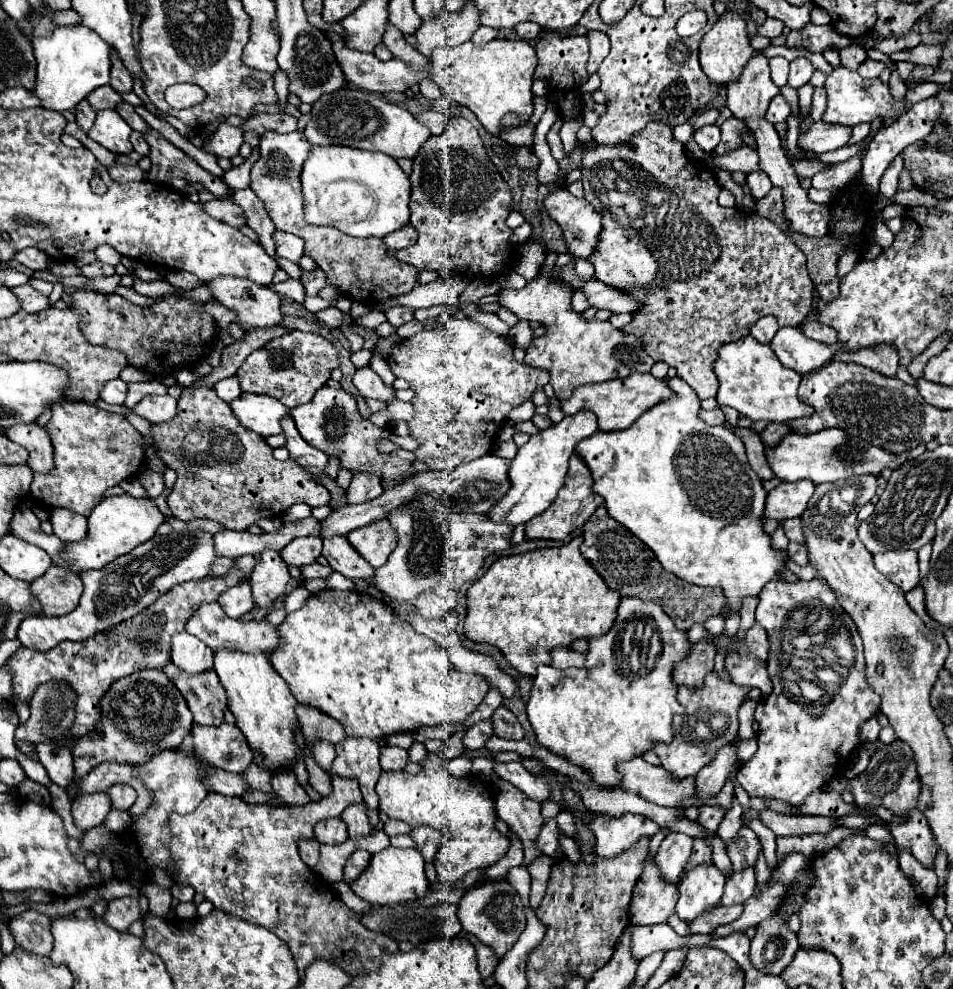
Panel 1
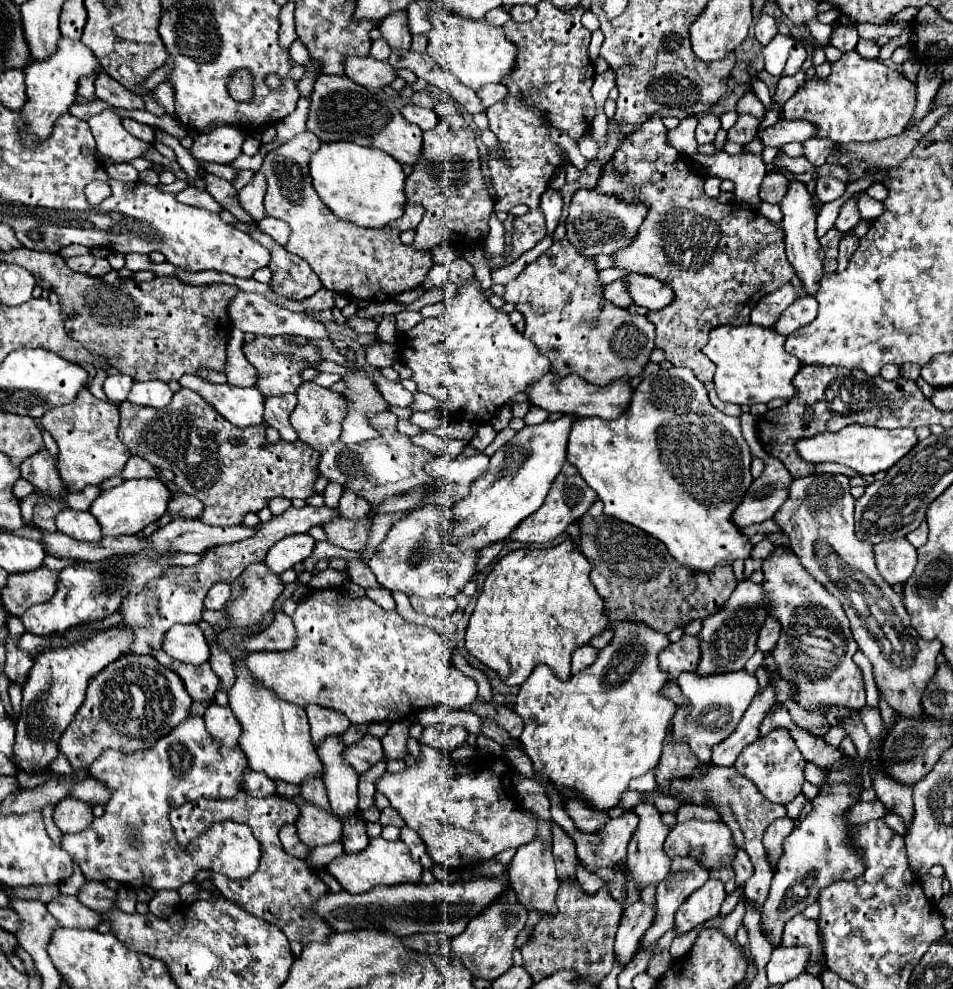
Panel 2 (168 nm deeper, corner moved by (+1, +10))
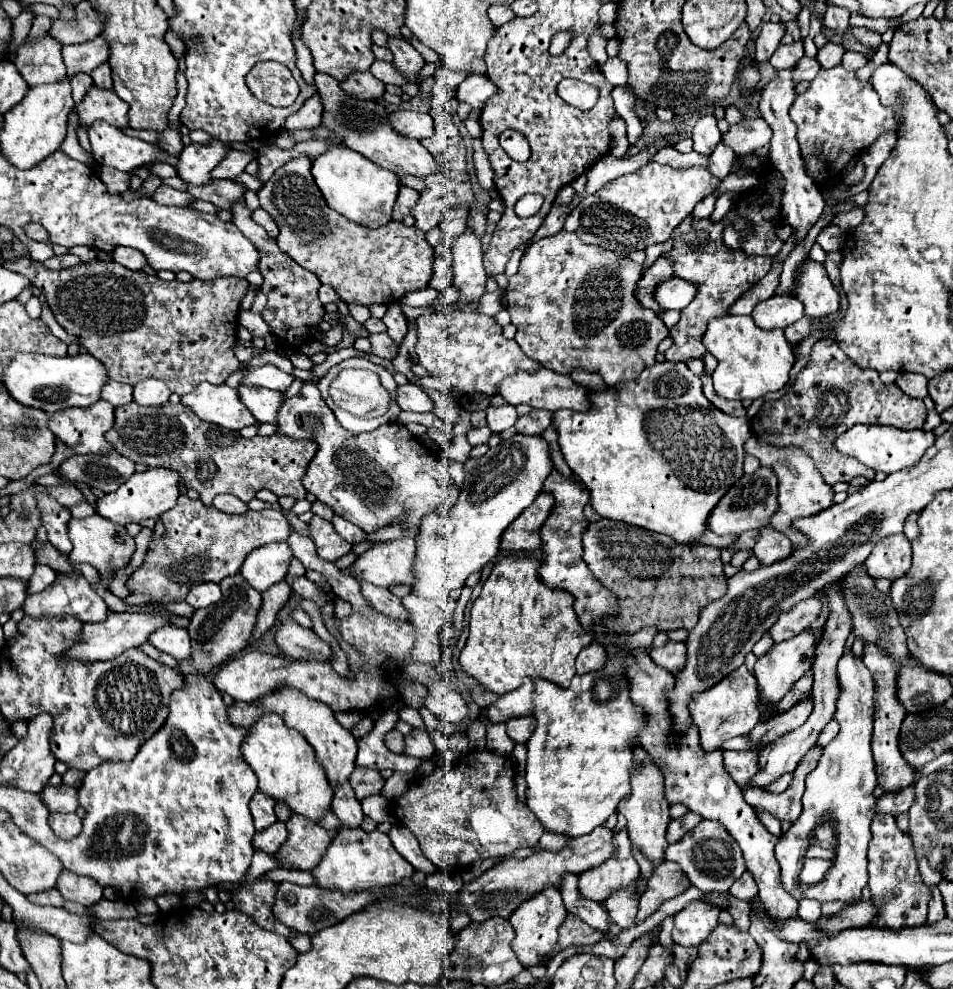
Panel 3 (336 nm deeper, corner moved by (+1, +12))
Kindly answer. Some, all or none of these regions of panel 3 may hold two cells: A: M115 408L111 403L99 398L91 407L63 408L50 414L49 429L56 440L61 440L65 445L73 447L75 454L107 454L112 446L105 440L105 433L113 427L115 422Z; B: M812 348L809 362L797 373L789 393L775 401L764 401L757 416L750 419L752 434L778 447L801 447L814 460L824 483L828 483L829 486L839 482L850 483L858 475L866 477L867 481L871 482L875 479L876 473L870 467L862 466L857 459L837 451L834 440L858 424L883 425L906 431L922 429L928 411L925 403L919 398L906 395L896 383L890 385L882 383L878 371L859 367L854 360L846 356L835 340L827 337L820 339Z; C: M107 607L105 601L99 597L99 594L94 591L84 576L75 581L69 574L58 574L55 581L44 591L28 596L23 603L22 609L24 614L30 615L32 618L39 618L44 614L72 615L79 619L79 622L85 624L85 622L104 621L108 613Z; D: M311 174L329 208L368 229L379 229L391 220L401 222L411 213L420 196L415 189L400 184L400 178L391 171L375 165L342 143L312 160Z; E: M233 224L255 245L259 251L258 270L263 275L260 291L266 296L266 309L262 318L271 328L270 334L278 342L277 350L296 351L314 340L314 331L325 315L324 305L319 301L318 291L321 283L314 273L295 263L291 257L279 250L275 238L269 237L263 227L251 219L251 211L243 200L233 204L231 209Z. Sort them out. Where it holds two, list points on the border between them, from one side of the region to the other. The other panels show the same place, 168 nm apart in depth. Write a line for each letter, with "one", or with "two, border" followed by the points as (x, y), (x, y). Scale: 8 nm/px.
A: one
B: one
C: one
D: two, border (400, 184), (391, 210), (392, 219)
E: one

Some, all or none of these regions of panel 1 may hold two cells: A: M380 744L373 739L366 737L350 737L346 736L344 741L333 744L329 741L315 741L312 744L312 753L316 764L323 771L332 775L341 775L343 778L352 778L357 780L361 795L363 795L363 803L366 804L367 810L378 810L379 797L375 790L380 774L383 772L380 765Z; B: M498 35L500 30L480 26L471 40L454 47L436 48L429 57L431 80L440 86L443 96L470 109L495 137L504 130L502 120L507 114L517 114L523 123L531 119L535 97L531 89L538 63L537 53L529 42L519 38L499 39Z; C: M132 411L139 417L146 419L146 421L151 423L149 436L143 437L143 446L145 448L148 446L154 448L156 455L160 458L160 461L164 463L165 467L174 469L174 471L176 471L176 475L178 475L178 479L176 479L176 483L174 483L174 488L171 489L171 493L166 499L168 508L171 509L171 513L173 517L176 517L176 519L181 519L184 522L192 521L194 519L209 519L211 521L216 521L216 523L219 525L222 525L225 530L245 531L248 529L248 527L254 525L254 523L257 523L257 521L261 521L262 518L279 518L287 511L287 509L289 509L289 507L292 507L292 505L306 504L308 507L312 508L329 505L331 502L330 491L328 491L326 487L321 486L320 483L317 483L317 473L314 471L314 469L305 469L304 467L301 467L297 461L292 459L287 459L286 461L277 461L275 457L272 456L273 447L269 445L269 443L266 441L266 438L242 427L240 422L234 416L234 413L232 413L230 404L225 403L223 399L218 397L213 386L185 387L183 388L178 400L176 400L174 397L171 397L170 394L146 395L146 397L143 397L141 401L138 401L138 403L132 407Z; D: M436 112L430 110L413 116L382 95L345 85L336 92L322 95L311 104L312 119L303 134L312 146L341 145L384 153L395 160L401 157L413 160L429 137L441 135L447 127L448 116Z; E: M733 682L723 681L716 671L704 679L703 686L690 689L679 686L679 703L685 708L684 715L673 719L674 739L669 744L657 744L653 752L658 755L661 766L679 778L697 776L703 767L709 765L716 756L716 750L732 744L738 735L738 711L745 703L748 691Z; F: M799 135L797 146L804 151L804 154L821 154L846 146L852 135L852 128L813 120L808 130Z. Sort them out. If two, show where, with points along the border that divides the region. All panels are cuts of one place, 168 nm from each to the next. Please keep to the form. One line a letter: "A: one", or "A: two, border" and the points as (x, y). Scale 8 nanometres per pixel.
A: two, border (335, 744), (336, 755), (328, 768), (329, 771)
B: two, border (496, 38), (492, 38), (481, 45), (474, 44), (471, 40)
C: two, border (177, 400), (175, 415), (171, 419), (151, 424)
D: two, border (415, 116), (428, 129), (431, 135)
E: one
F: one

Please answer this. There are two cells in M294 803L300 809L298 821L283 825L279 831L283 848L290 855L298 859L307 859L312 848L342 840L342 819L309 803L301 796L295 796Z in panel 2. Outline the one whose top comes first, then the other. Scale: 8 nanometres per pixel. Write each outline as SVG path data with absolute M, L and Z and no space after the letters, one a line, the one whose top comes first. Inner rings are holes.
M295 796L294 803L300 809L299 819L294 824L305 845L314 848L342 840L342 819L309 803L301 796Z
M285 824L279 831L279 838L283 848L298 859L307 859L311 855L312 848L305 845L299 838L298 829L295 824Z

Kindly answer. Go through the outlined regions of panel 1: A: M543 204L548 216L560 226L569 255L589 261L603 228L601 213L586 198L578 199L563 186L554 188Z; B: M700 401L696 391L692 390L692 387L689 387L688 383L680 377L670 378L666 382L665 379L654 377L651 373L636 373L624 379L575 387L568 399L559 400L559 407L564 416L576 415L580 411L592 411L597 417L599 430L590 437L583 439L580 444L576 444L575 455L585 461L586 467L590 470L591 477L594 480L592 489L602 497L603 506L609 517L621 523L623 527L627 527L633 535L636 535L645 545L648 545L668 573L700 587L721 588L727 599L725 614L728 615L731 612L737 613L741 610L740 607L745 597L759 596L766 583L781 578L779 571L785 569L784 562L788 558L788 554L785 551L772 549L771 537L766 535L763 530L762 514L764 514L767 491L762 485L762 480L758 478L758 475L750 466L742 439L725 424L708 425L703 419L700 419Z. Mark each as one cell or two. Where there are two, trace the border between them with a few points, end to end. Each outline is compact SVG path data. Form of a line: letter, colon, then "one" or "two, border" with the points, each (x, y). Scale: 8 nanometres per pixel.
A: one
B: two, border (667, 382), (672, 395), (651, 406), (631, 425), (620, 430), (598, 430)

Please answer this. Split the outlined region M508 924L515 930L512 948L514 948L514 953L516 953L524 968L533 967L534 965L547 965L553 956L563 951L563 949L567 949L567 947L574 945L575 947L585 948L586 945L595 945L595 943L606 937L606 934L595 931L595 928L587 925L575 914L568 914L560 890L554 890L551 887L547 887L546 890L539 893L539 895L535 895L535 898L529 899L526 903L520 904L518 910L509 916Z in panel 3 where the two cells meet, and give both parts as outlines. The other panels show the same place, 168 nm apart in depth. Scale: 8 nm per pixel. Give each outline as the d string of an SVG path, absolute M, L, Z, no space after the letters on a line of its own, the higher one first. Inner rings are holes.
M547 887L526 903L520 904L518 910L509 916L508 924L515 930L512 948L524 968L534 965L547 965L552 960L550 953L556 949L558 931L567 917L567 908L562 900L560 890Z
M567 914L565 922L561 925L558 931L558 943L550 955L555 956L563 949L571 947L584 947L587 945L595 945L602 941L606 934L595 931L595 928L590 927L583 922L581 918L576 917L575 914Z

